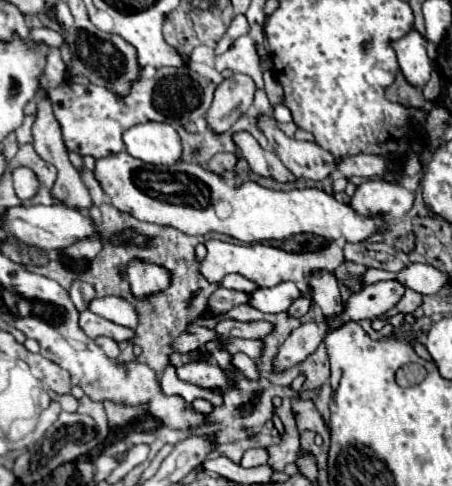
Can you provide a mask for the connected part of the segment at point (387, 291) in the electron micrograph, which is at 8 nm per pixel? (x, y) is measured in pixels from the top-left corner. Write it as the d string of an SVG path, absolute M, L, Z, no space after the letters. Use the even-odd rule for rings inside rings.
M385 280L365 286L357 294L353 294L345 304L345 318L353 318L355 322L363 318L375 320L387 310L391 310L403 294L405 284L401 284L399 280Z

